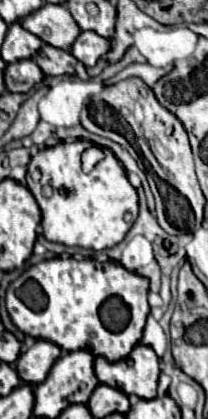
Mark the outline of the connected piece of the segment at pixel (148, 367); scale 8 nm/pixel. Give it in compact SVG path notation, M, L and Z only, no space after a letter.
M137 343L137 347L117 363L95 357L95 375L101 383L117 387L125 395L135 393L141 399L153 399L157 395L159 357L151 347Z

